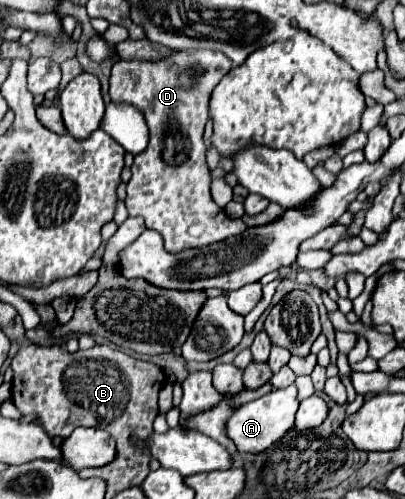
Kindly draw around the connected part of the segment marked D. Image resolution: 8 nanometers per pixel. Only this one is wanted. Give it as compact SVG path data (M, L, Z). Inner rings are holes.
M181 50L159 62L121 60L113 64L109 78L111 102L115 104L125 102L135 106L145 116L151 132L149 146L135 156L135 162L131 166L131 180L127 182L125 204L129 216L143 216L145 226L157 230L163 236L167 252L209 246L225 238L237 236L247 228L243 220L233 220L225 216L223 208L217 210L217 204L211 198L211 176L205 162L207 146L203 140L203 132L209 118L209 96L229 68L231 68L229 58L223 52L213 50Z

